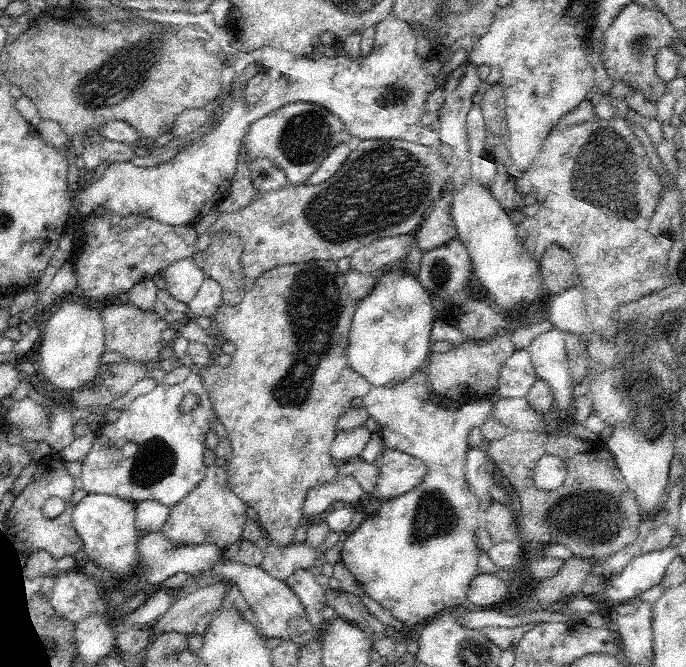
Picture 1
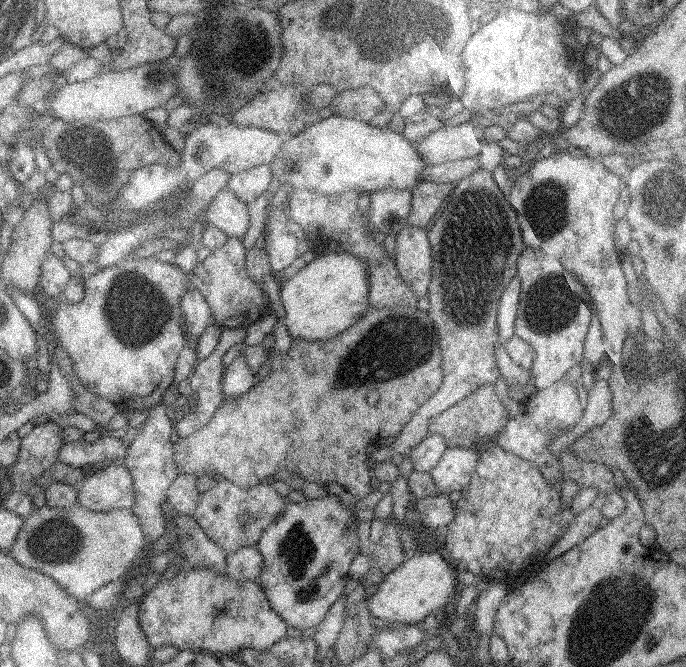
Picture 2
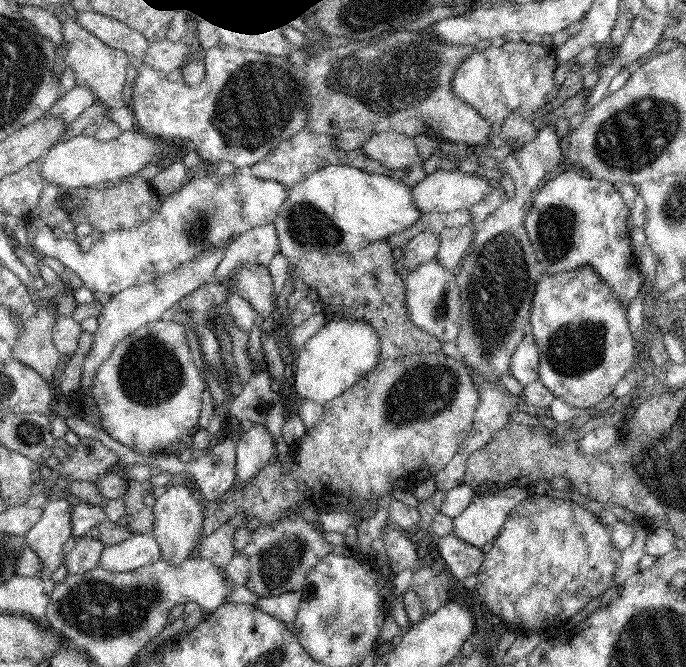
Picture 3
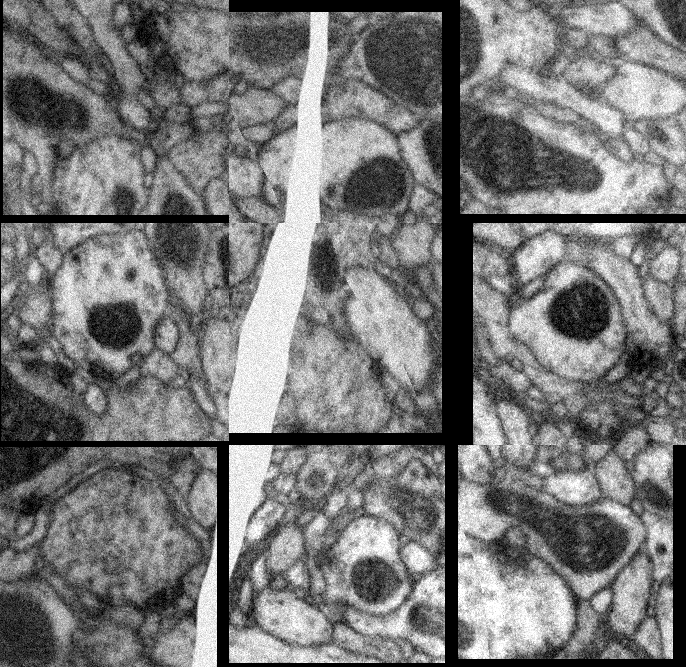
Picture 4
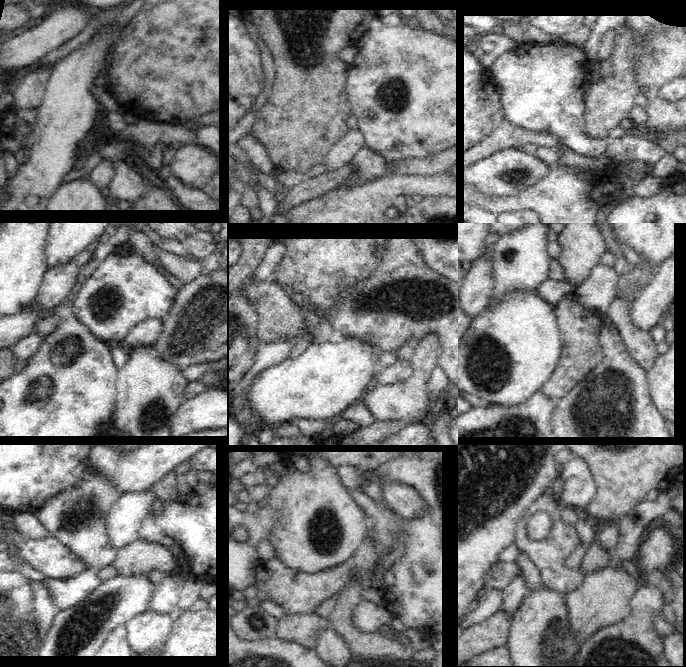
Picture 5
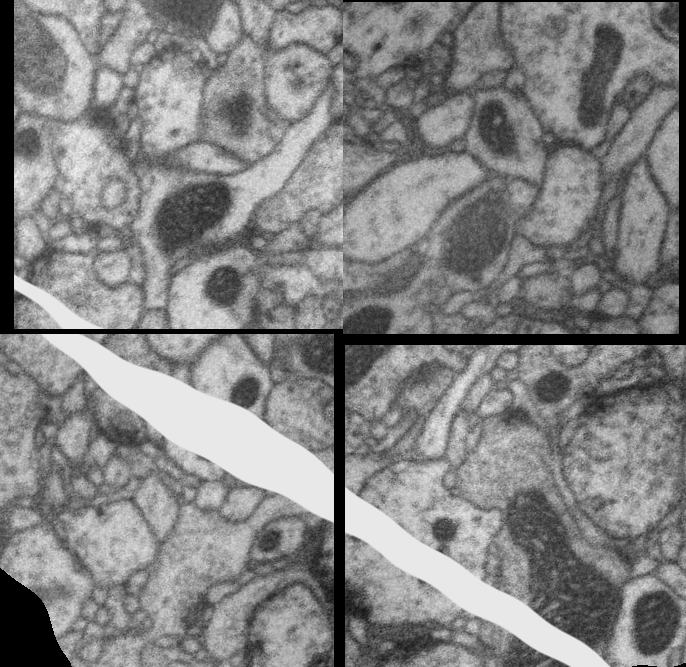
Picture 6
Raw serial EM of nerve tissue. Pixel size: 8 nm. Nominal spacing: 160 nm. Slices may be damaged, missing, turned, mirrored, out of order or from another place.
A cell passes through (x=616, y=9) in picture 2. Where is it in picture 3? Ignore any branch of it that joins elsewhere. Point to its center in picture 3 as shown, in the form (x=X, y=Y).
(x=594, y=28)

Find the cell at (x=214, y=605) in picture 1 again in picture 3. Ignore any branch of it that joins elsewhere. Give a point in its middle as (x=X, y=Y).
(x=177, y=517)

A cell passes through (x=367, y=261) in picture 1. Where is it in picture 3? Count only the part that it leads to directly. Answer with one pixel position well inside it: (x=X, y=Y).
(x=432, y=303)

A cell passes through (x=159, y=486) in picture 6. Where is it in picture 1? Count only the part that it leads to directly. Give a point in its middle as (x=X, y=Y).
(x=559, y=275)

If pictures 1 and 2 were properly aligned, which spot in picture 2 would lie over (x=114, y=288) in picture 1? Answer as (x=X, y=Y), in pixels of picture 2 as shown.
(x=466, y=535)

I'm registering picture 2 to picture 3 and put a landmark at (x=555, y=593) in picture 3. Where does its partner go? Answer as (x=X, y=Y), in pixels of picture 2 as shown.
(x=526, y=548)

